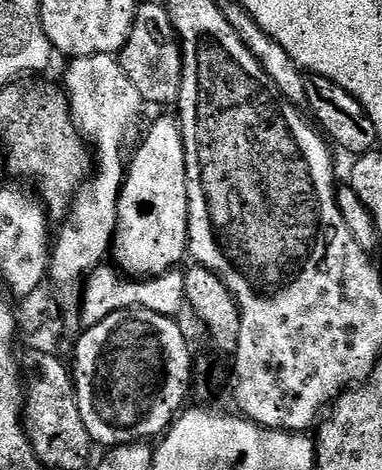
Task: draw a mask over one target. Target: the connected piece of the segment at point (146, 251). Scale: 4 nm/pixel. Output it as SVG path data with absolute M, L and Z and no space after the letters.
M163 116L148 132L146 129L142 142L130 157L123 189L119 192L113 260L115 256L118 271L128 277L154 278L178 269L183 256L185 260L187 255L187 171L183 135L176 117Z

